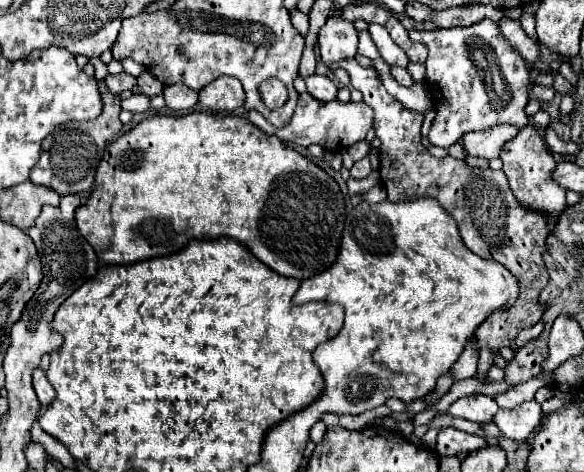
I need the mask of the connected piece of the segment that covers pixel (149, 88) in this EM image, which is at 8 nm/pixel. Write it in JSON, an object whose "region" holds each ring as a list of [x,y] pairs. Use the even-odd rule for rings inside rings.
{"region":[[[144,71],[142,75],[136,77],[136,87],[140,87],[140,91],[142,91],[144,95],[148,95],[148,97],[160,95],[162,89],[164,89],[164,85],[162,85],[150,71]]]}

